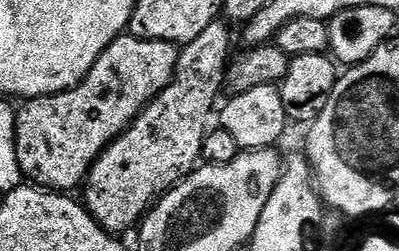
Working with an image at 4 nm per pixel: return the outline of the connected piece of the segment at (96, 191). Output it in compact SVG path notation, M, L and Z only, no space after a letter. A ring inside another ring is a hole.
M217 19L210 23L209 27L206 27L204 31L200 35L198 35L198 39L194 39L190 44L183 46L180 49L180 58L178 59L178 63L176 64L176 70L174 71L174 75L172 76L172 81L166 86L162 92L159 93L157 97L155 97L151 103L147 107L141 111L141 113L136 116L130 124L128 124L127 129L124 130L123 133L120 134L119 137L113 139L108 146L104 148L103 153L101 153L100 158L96 160L92 166L90 167L90 171L88 172L87 177L84 179L84 183L82 186L83 192L88 192L89 197L83 198L82 204L85 209L88 210L89 215L96 220L107 233L113 235L124 235L120 233L124 233L128 228L139 226L142 218L147 214L148 210L152 208L153 205L156 204L157 201L160 200L161 197L164 196L168 190L173 189L176 185L179 185L181 181L184 180L185 177L188 176L189 173L193 172L197 168L198 162L201 160L200 152L202 151L202 143L204 142L204 134L209 132L210 124L208 125L208 116L213 113L217 108L216 99L220 93L222 93L223 87L225 86L225 77L226 70L228 70L229 64L231 62L233 53L232 53L232 33L230 30L229 22L224 19Z

